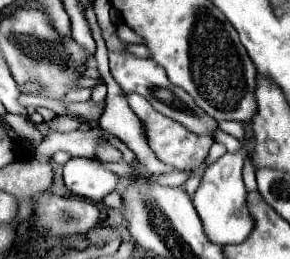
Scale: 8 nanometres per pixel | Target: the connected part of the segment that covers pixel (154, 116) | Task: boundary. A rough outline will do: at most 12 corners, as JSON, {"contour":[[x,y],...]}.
{"contour":[[142,95],[130,109],[144,121],[148,145],[162,163],[192,171],[214,143],[162,117]]}

